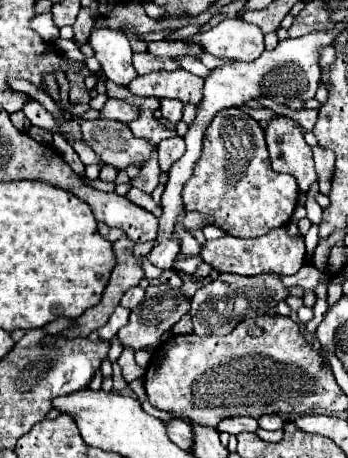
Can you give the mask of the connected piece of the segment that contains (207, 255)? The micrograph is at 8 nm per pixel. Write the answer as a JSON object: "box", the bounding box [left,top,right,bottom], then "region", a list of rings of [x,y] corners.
{"box":[200,226,306,276],"region":[[[282,226],[260,238],[242,240],[242,238],[234,238],[234,236],[222,236],[218,240],[206,240],[200,256],[204,262],[208,262],[218,272],[232,272],[238,276],[256,276],[262,272],[276,272],[276,274],[288,276],[288,274],[296,274],[304,266],[306,248],[304,248],[302,236],[292,240],[288,236],[286,226]]]}

